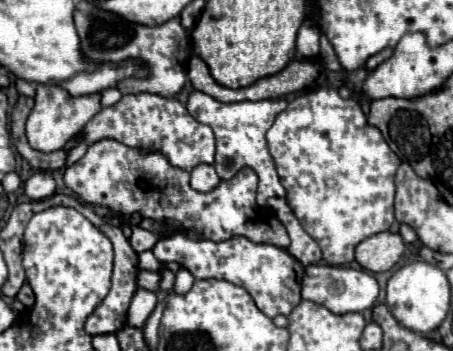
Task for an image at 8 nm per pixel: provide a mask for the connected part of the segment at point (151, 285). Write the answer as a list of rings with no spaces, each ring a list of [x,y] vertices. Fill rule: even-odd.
[[[140,270],[138,272],[138,286],[158,292],[160,290],[160,280],[162,280],[162,270],[156,272],[148,272],[148,270]]]

